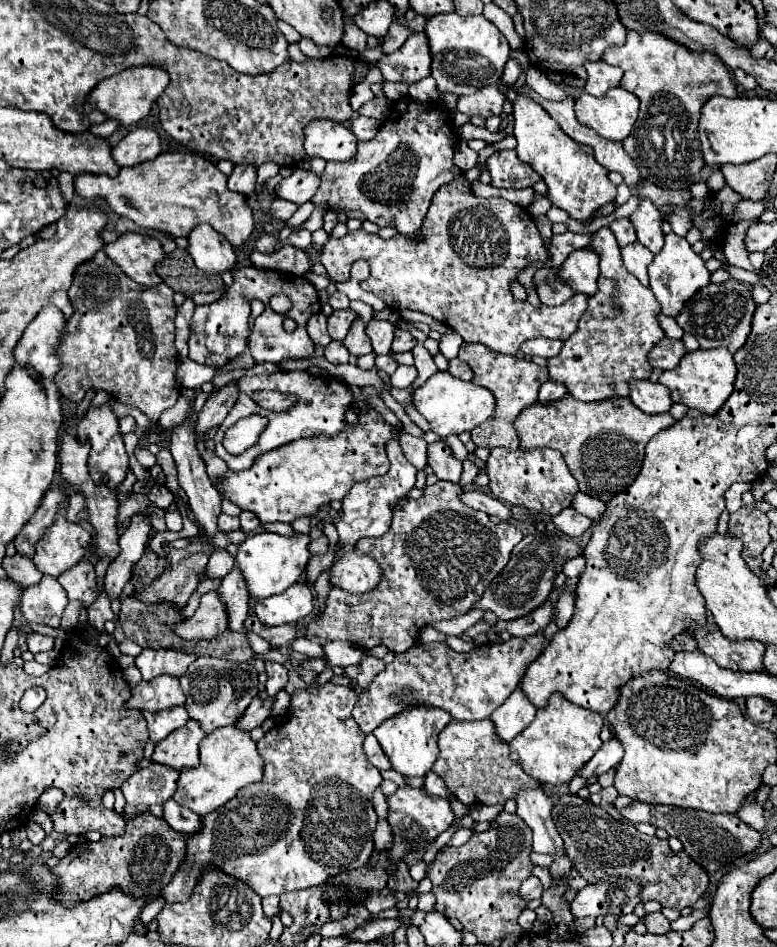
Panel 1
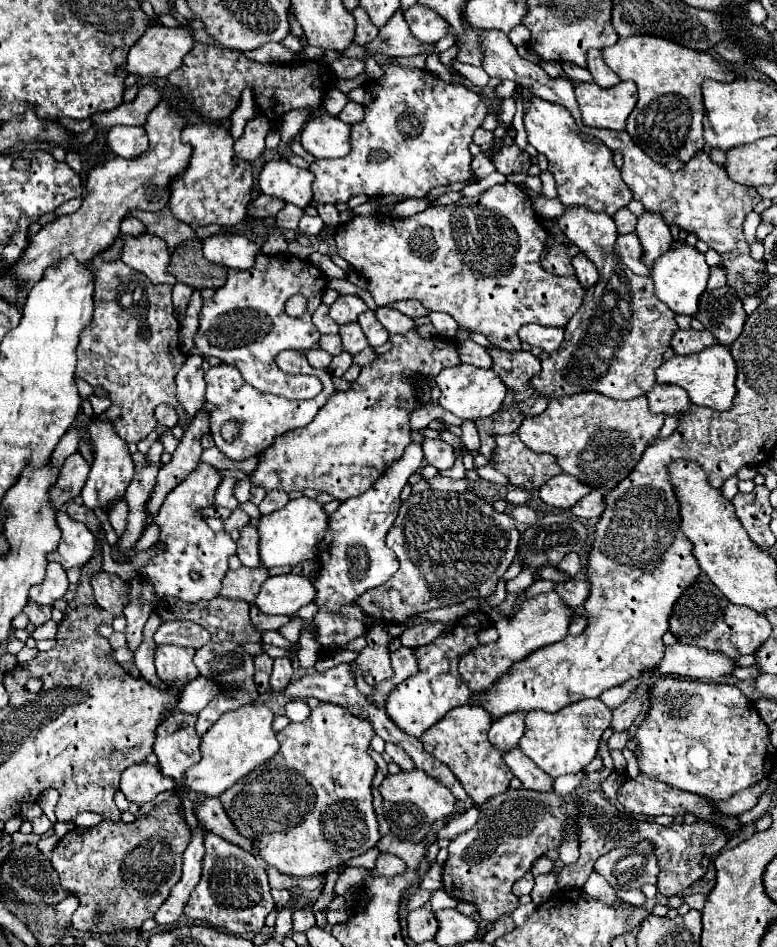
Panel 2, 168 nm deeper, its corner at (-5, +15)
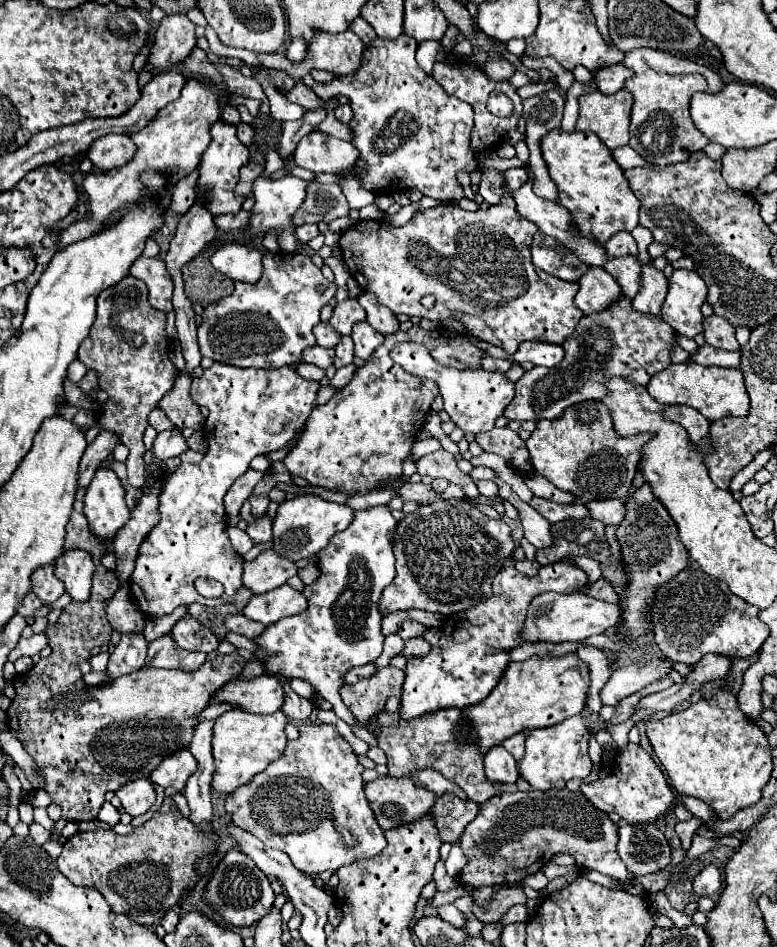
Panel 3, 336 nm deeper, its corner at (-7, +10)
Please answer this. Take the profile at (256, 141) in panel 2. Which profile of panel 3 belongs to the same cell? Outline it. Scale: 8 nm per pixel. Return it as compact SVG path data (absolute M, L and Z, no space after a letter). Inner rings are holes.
M237 123L237 137L243 145L251 147L253 145L253 129L249 123Z

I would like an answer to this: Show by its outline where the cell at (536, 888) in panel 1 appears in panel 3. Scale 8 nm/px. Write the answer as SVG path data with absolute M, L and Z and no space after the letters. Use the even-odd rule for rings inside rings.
M499 887L499 891L495 891L491 895L491 903L487 909L479 907L475 901L471 903L471 911L475 915L475 919L479 919L481 923L497 923L503 919L503 915L509 911L509 907L517 905L517 903L525 903L527 897L523 893L523 889L509 889L509 887Z

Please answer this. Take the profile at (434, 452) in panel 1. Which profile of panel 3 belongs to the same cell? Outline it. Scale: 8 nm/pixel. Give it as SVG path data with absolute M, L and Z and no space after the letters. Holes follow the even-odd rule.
M439 449L435 453L429 453L425 457L421 457L417 461L417 473L419 475L427 475L431 479L447 479L449 483L455 483L463 489L463 493L471 499L477 499L479 497L479 491L473 483L473 479L469 475L465 475L463 471L459 471L457 463L455 463L455 457L445 451L445 449Z

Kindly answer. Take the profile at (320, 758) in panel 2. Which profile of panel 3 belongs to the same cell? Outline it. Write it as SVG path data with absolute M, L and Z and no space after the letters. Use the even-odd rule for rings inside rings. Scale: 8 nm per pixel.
M303 723L299 725L299 733L299 739L289 741L287 749L277 761L273 761L263 773L253 777L253 781L241 785L241 789L235 789L227 797L225 809L233 823L261 839L267 847L285 851L293 865L297 865L297 869L301 869L305 875L319 875L327 869L337 871L343 865L379 855L387 841L363 793L361 773L365 767L357 761L353 749L337 733L335 725Z

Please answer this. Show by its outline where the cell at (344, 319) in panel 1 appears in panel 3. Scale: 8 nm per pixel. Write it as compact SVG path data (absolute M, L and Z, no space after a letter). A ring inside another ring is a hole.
M347 299L347 301L341 301L335 305L329 325L341 335L349 335L351 327L359 321L365 321L365 311L361 309L361 305L355 299Z

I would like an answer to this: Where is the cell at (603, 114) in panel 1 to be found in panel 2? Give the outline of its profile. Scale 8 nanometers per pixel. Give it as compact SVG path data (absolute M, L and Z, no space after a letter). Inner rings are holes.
M627 80L611 88L601 88L595 82L575 86L575 96L581 106L581 118L587 126L625 130L627 116L637 104L637 86Z

